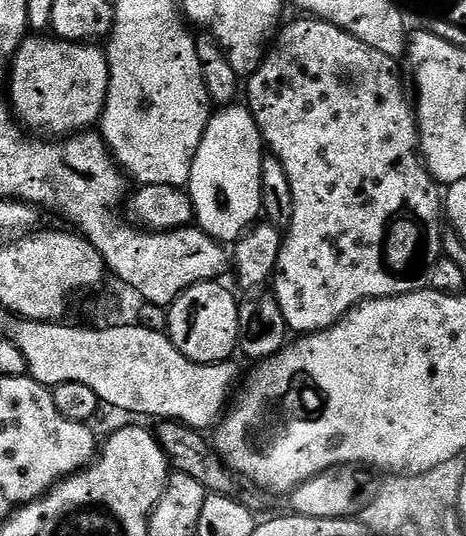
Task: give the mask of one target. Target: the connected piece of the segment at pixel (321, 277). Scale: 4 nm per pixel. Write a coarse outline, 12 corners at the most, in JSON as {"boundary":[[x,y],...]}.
{"boundary":[[275,36],[248,112],[297,336],[425,290],[442,191],[397,60]]}

